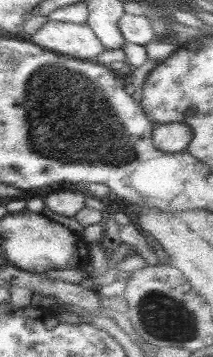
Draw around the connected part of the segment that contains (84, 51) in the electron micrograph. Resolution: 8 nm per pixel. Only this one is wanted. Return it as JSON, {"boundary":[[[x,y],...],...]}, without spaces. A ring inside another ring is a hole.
{"boundary":[[[47,20],[29,35],[29,41],[61,56],[87,61],[93,61],[103,50],[100,41],[84,23]]]}

